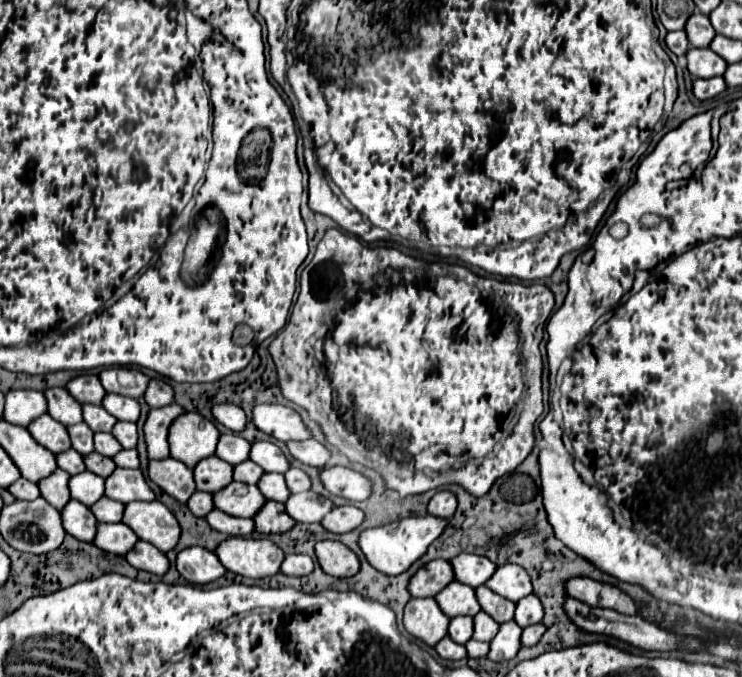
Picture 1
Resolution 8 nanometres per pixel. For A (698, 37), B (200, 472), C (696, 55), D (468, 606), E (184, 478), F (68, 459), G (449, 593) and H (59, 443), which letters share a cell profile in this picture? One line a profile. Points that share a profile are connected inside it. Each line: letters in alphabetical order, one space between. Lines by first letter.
A
B
C
D G
E
F
H

